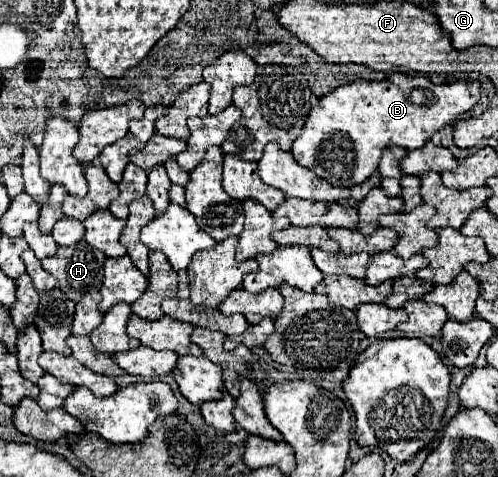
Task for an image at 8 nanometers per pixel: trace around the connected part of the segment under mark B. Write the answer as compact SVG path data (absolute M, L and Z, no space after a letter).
M392 73L382 81L366 81L366 79L352 81L320 97L318 105L312 107L302 127L302 133L292 143L292 155L302 167L310 169L320 179L326 179L336 187L354 187L366 181L378 169L378 159L384 147L398 145L407 150L418 149L426 141L430 141L430 137L444 125L452 125L462 113L470 111L478 101L480 101L478 81L460 79L456 83L434 85L424 75L404 75L404 73Z

